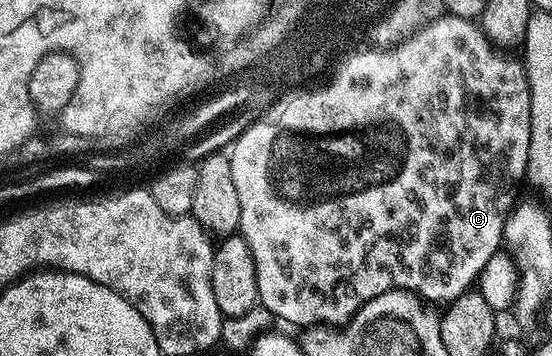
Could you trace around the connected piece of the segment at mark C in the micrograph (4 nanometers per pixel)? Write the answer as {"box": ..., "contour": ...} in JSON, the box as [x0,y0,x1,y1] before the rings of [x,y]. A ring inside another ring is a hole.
{"box":[230,16,530,328],"contour":[[[441,16],[435,18],[429,26],[424,26],[416,33],[411,34],[401,42],[387,48],[360,48],[349,53],[335,67],[336,75],[328,82],[325,90],[304,90],[308,88],[296,88],[291,92],[284,92],[279,95],[275,102],[263,111],[255,120],[249,121],[241,132],[239,138],[232,142],[230,146],[230,168],[234,176],[234,188],[238,188],[238,204],[242,204],[242,216],[240,217],[239,237],[246,240],[250,252],[254,256],[254,268],[256,269],[256,279],[258,280],[258,302],[259,305],[272,314],[273,319],[281,318],[284,322],[289,322],[292,326],[312,326],[308,328],[340,328],[347,324],[363,308],[368,301],[375,297],[382,296],[388,290],[411,291],[413,294],[423,299],[425,303],[441,302],[447,304],[456,299],[459,294],[466,293],[467,290],[479,279],[481,272],[486,268],[486,264],[501,249],[504,238],[504,220],[508,217],[508,212],[514,204],[514,197],[508,189],[516,181],[525,177],[528,169],[528,153],[530,152],[530,84],[528,83],[528,69],[524,67],[523,61],[512,54],[503,54],[503,49],[497,48],[492,39],[484,33],[483,29],[473,19],[454,18],[451,16]],[[272,116],[272,136],[262,136],[256,134],[254,128],[258,124],[268,122]]]}

